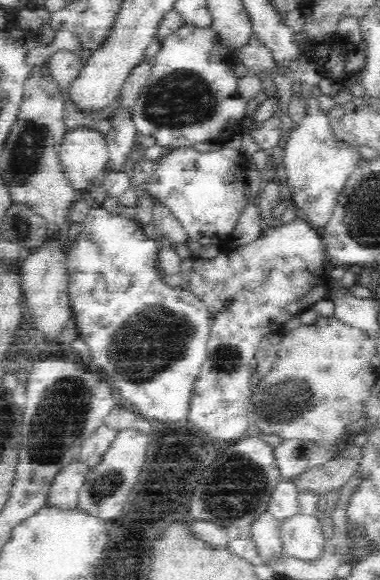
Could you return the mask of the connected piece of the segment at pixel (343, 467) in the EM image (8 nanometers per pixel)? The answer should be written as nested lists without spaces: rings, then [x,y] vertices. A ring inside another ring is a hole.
[[[352,443],[344,448],[339,457],[306,469],[293,482],[300,493],[311,492],[317,496],[340,489],[358,472],[361,457],[362,448]]]

